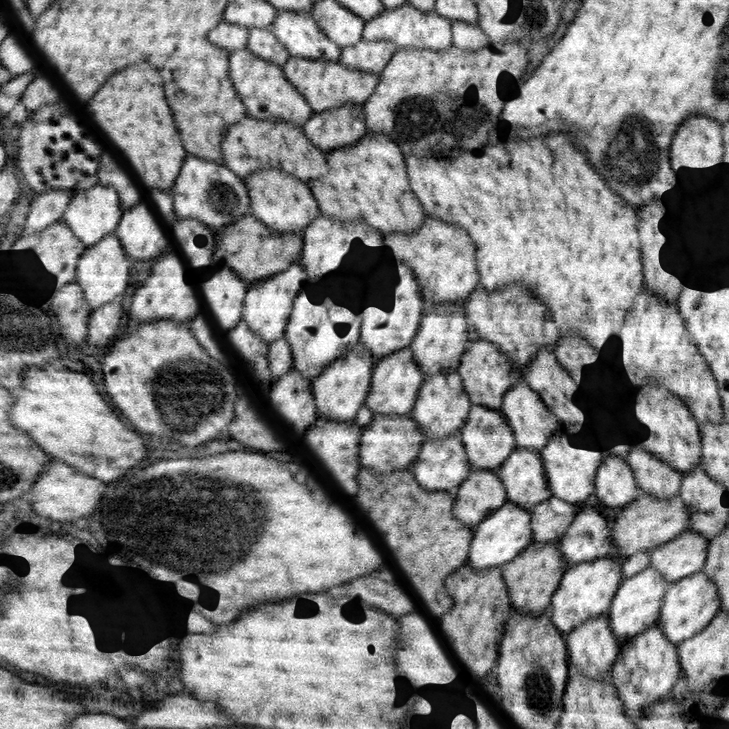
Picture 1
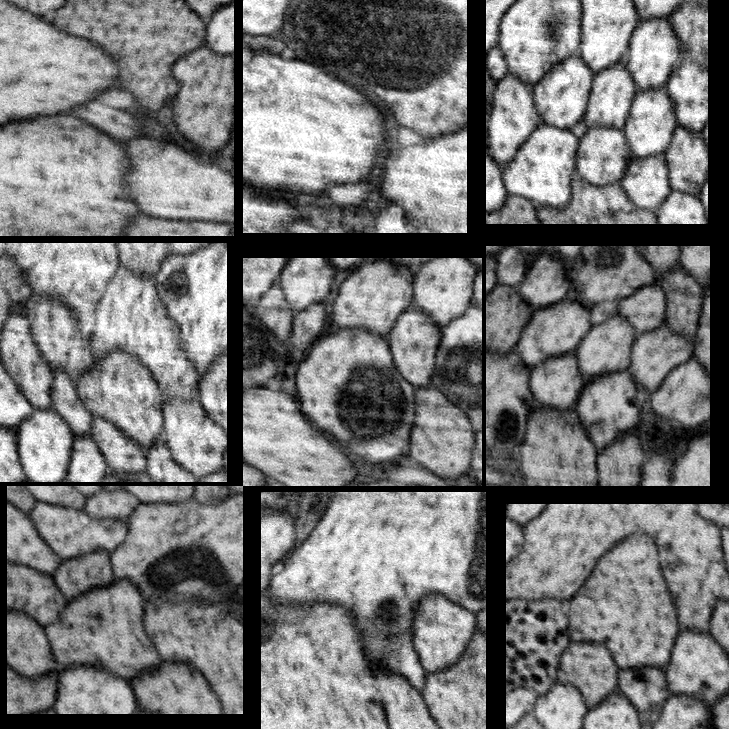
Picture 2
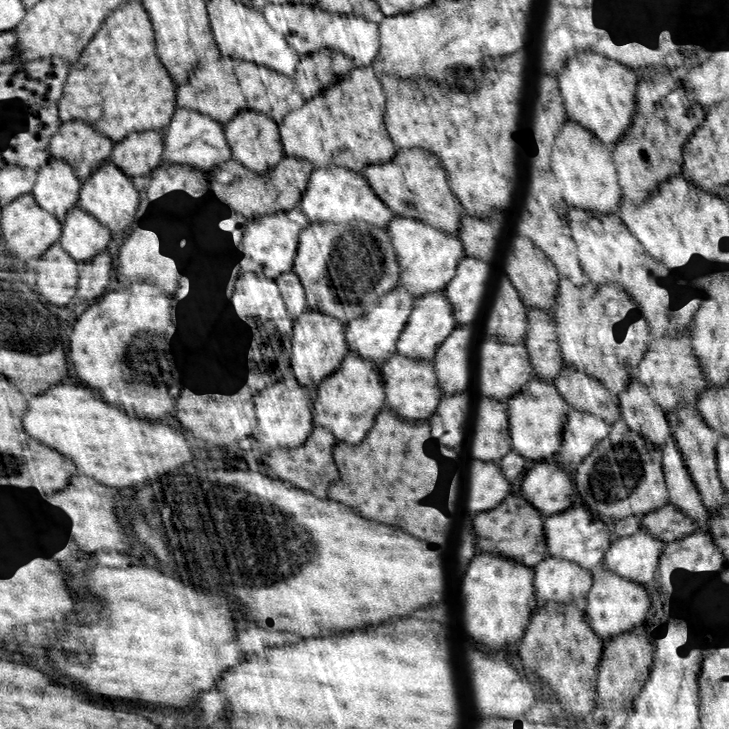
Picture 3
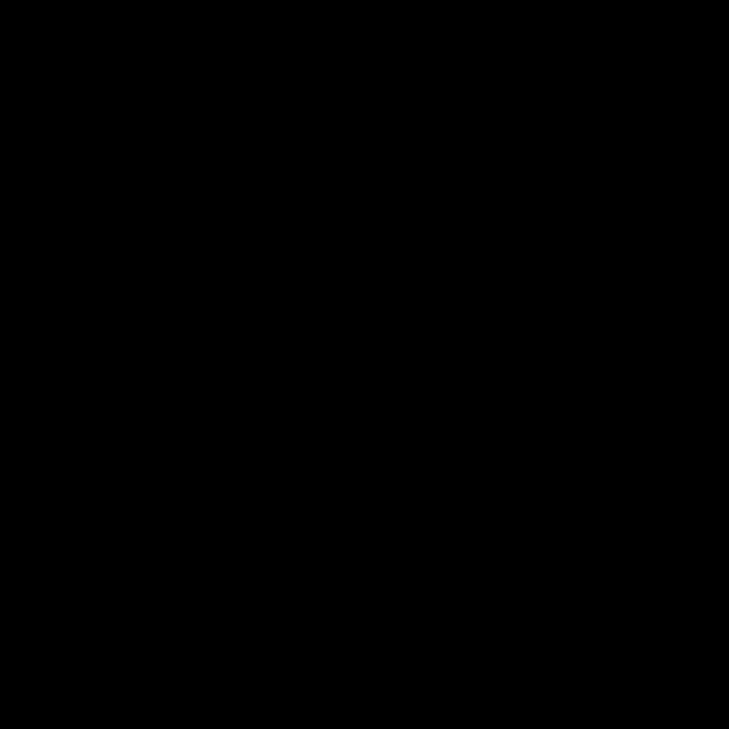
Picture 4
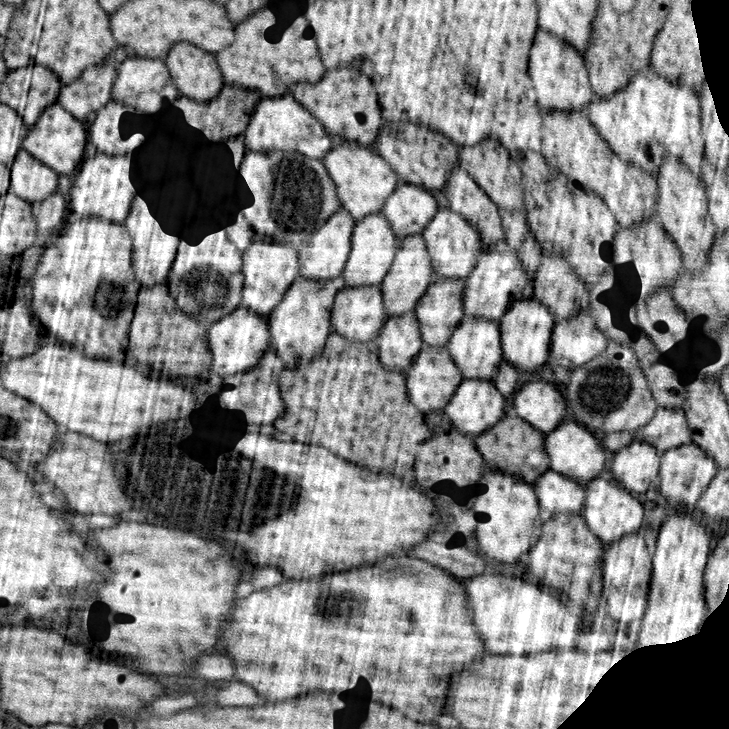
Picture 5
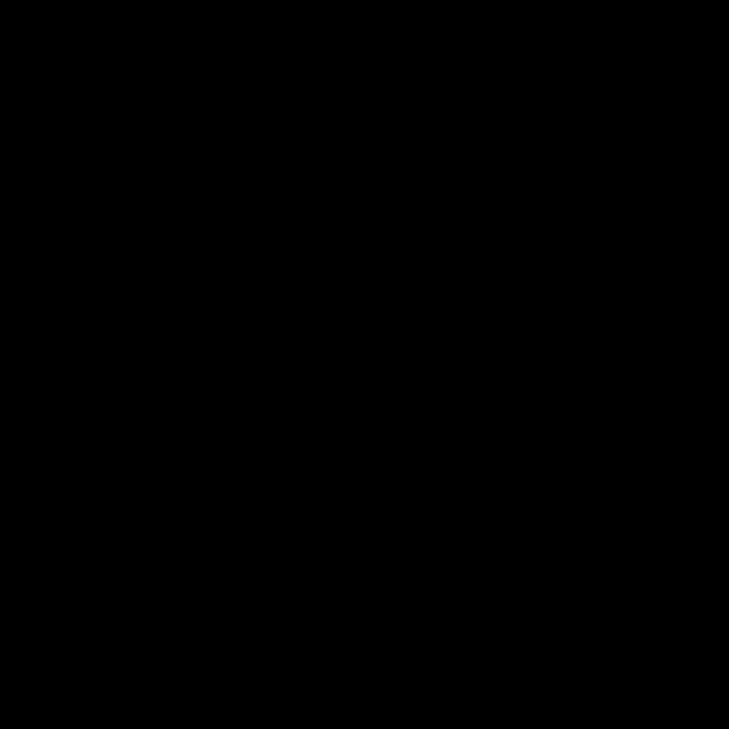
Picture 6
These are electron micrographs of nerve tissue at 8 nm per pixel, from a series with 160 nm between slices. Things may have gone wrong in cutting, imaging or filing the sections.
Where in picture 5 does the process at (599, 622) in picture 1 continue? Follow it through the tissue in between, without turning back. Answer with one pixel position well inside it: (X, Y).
(557, 493)

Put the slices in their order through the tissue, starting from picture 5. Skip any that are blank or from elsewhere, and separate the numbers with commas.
5, 3, 2, 1

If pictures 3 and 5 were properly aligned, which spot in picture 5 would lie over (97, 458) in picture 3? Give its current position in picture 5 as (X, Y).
(60, 414)

